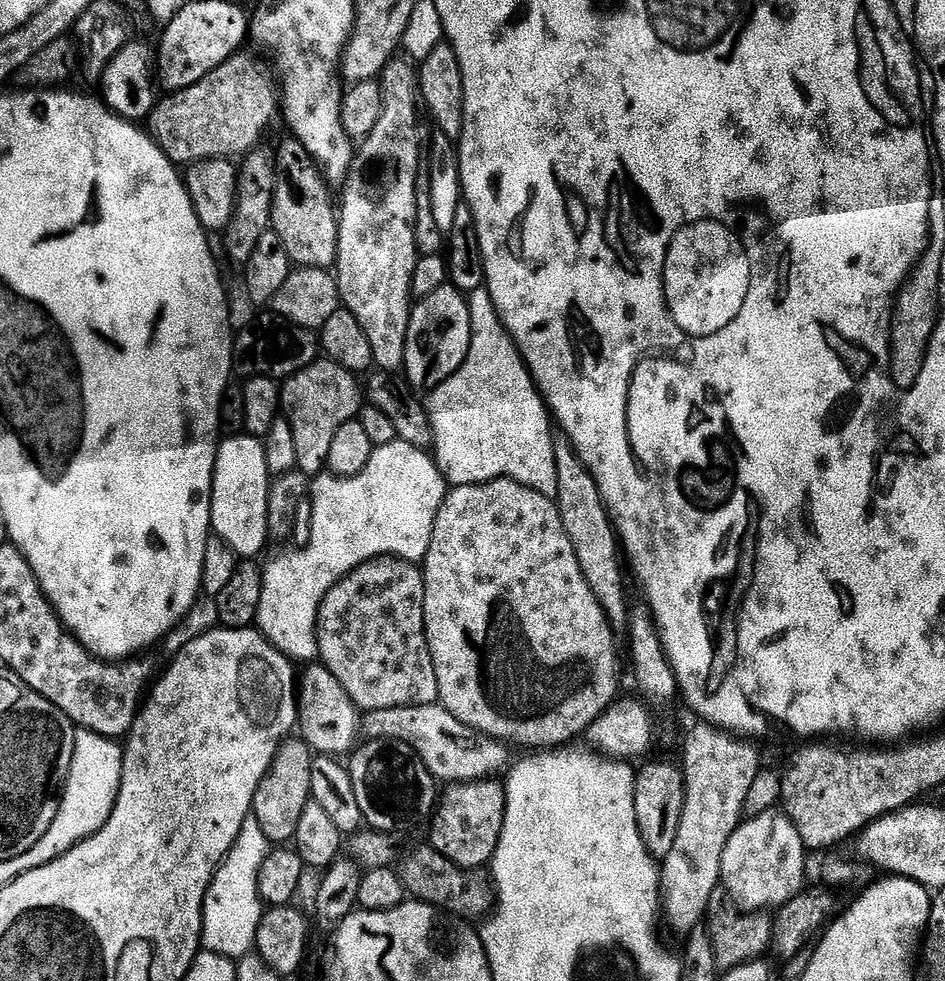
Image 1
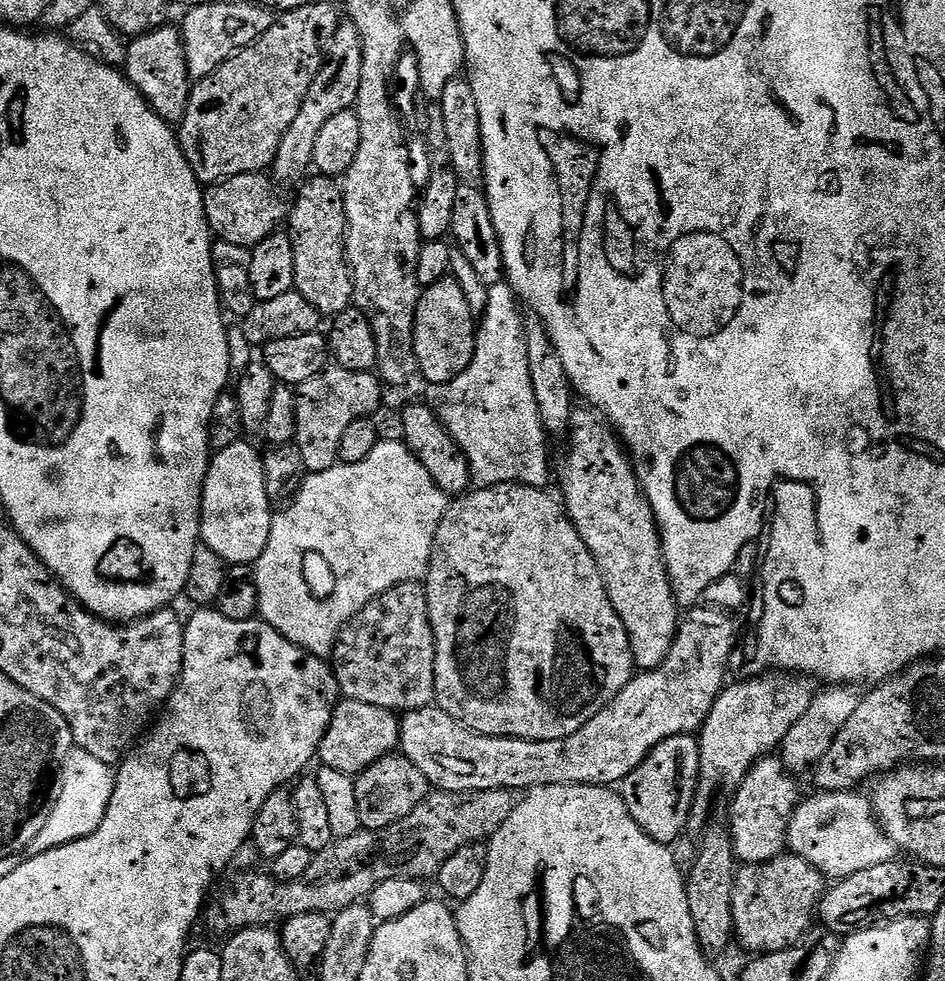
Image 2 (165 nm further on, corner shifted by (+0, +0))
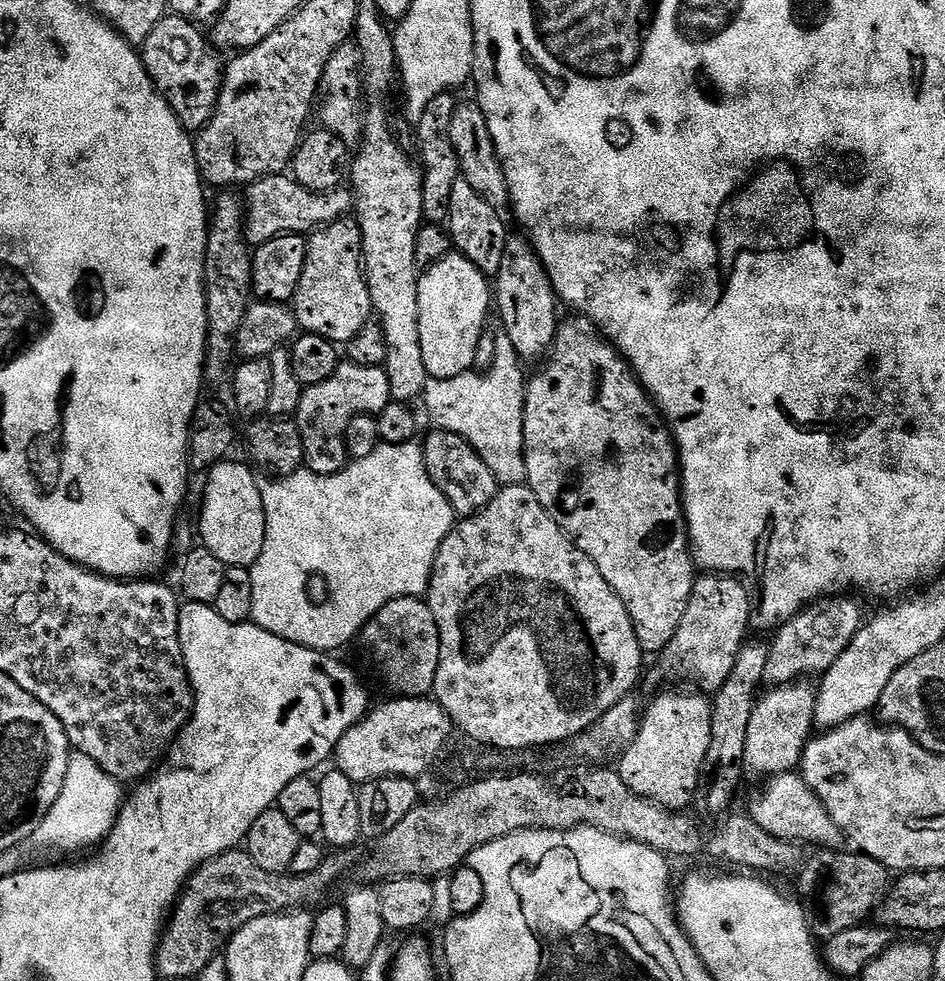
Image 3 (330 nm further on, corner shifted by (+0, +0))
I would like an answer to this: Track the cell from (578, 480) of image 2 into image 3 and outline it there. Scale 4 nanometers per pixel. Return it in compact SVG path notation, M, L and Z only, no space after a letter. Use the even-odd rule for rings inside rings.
M572 314L569 315L569 317L569 320L566 321L565 324L563 321L563 323L557 327L556 337L552 343L552 351L548 353L546 359L539 365L541 368L538 369L533 376L531 373L530 379L527 381L524 390L524 462L526 464L526 486L532 491L534 498L538 498L538 502L548 511L550 518L554 518L554 522L558 522L558 526L561 530L564 531L571 540L576 542L578 550L582 550L586 554L586 558L590 558L590 562L594 562L594 566L598 566L598 574L602 574L602 578L606 578L606 582L610 582L610 590L614 590L614 594L618 594L618 598L624 603L626 610L630 614L630 622L634 626L634 634L638 638L640 651L645 654L651 654L651 652L657 652L657 654L660 654L668 649L670 642L674 638L674 634L678 634L678 626L682 626L682 614L686 614L686 606L692 597L692 588L696 584L696 578L698 575L697 569L692 569L692 556L694 560L694 552L690 547L690 541L688 538L688 521L684 518L684 505L682 503L682 493L680 491L680 470L678 467L676 442L672 435L672 430L668 426L667 420L665 420L663 414L660 413L660 409L657 408L656 403L652 401L648 391L641 386L640 379L637 378L636 373L633 372L627 360L625 360L624 357L604 339L603 335L601 335L592 321L587 320L585 316L579 314Z

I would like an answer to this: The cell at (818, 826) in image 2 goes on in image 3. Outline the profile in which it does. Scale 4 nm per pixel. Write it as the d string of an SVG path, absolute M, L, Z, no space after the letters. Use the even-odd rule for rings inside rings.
M795 771L784 772L781 776L771 777L768 784L760 792L760 797L752 804L750 815L766 834L774 834L774 838L793 841L801 846L820 844L821 849L828 850L841 843L842 834L838 826L830 818L826 806L808 789L802 776Z

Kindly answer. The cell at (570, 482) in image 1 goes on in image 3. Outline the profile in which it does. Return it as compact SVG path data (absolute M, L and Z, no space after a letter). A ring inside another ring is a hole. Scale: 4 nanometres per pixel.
M509 235L506 251L502 254L502 266L498 266L498 274L494 278L494 312L495 315L500 315L500 324L508 335L505 336L507 343L511 344L521 361L536 359L539 361L552 351L552 343L558 327L556 308L558 309L558 297L550 282L550 274L546 274L546 266L542 258L538 258L534 246L523 235Z

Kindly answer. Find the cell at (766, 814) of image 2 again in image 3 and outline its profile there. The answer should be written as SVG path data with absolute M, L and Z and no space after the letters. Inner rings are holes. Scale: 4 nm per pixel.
M808 682L782 684L757 699L746 729L744 768L756 776L771 778L797 769L804 756L804 747L814 732L817 689Z

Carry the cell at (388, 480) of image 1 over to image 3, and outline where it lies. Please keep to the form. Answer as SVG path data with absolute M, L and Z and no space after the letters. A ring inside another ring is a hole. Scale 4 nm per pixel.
M408 438L403 442L382 442L374 450L374 454L361 460L352 460L345 464L344 469L329 476L319 476L307 470L301 470L281 476L276 479L268 478L260 485L262 494L262 510L266 510L266 542L262 542L262 554L251 566L252 581L254 582L254 608L251 623L258 625L270 634L278 634L278 638L294 642L298 646L313 648L315 652L335 653L335 648L344 648L352 639L363 633L368 621L386 606L386 602L394 602L394 598L407 596L423 597L428 591L428 583L432 580L432 567L436 561L442 542L449 536L454 527L454 513L450 502L430 482L426 474L423 443Z

